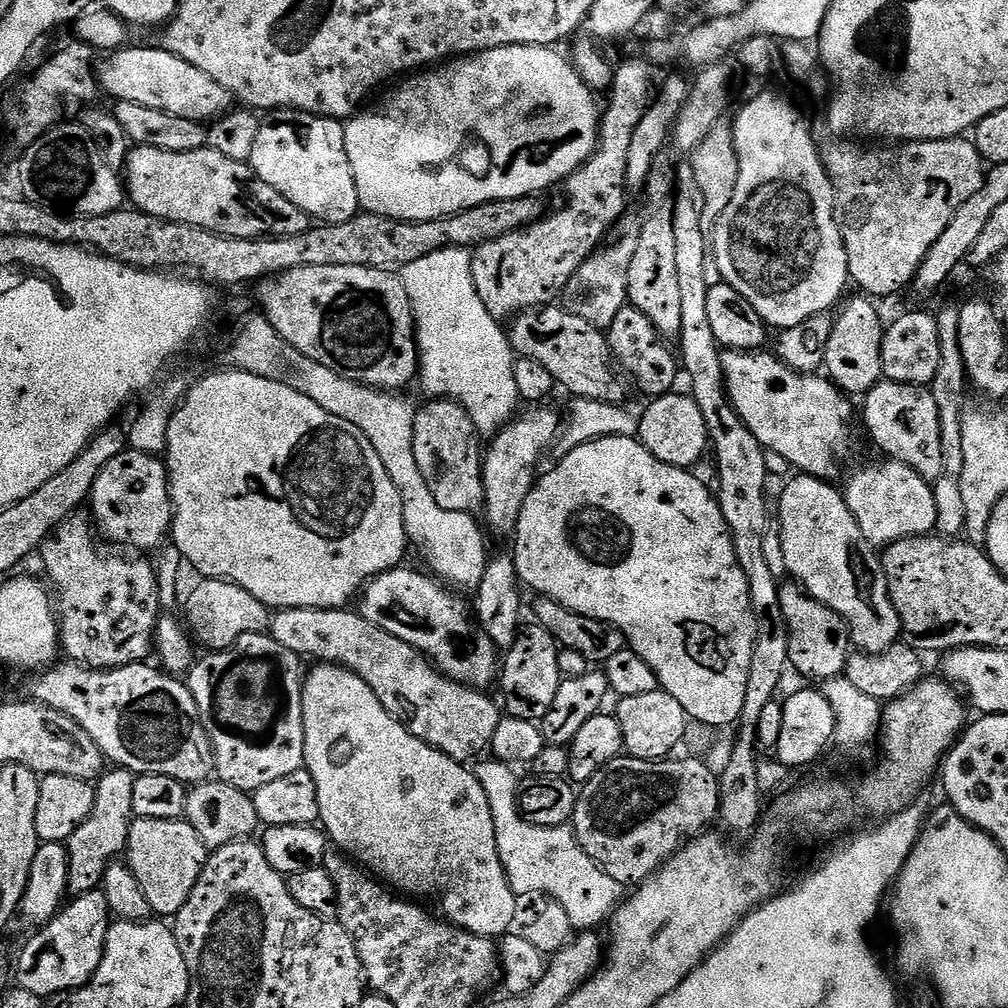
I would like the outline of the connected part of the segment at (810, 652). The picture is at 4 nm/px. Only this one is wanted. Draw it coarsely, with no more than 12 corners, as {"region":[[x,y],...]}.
{"region":[[781,583],[790,665],[808,682],[843,676],[848,623]]}

